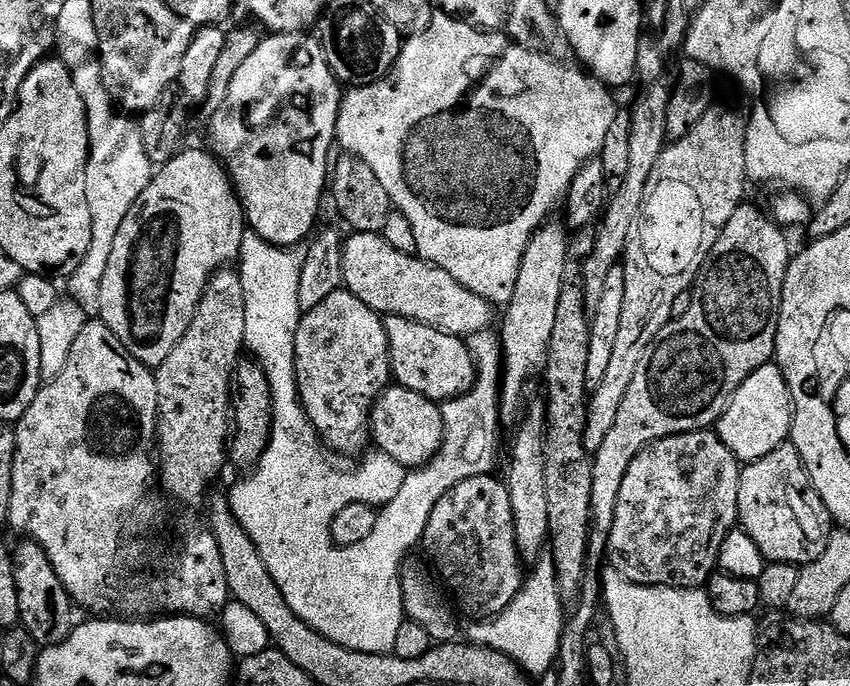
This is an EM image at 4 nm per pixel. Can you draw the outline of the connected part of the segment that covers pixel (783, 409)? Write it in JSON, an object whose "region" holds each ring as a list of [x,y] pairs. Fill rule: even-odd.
{"region":[[[763,364],[734,394],[720,419],[714,425],[720,441],[736,455],[736,459],[749,465],[764,460],[766,454],[781,448],[792,434],[792,395],[784,381],[779,364]]]}

